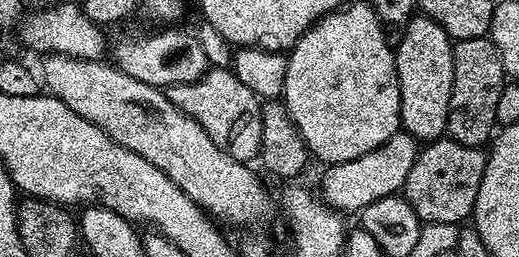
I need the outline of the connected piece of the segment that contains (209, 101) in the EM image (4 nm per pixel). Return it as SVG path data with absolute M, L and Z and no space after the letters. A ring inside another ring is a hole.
M209 68L201 81L185 85L170 85L167 86L166 92L170 103L174 103L174 107L178 107L183 113L190 115L190 119L197 121L202 131L206 131L206 135L214 139L217 147L225 149L235 161L248 163L253 160L251 157L255 158L259 154L262 143L262 115L260 114L262 101L254 95L254 91L250 91L250 87L246 87L246 83L242 83L242 79L236 77L231 68Z

